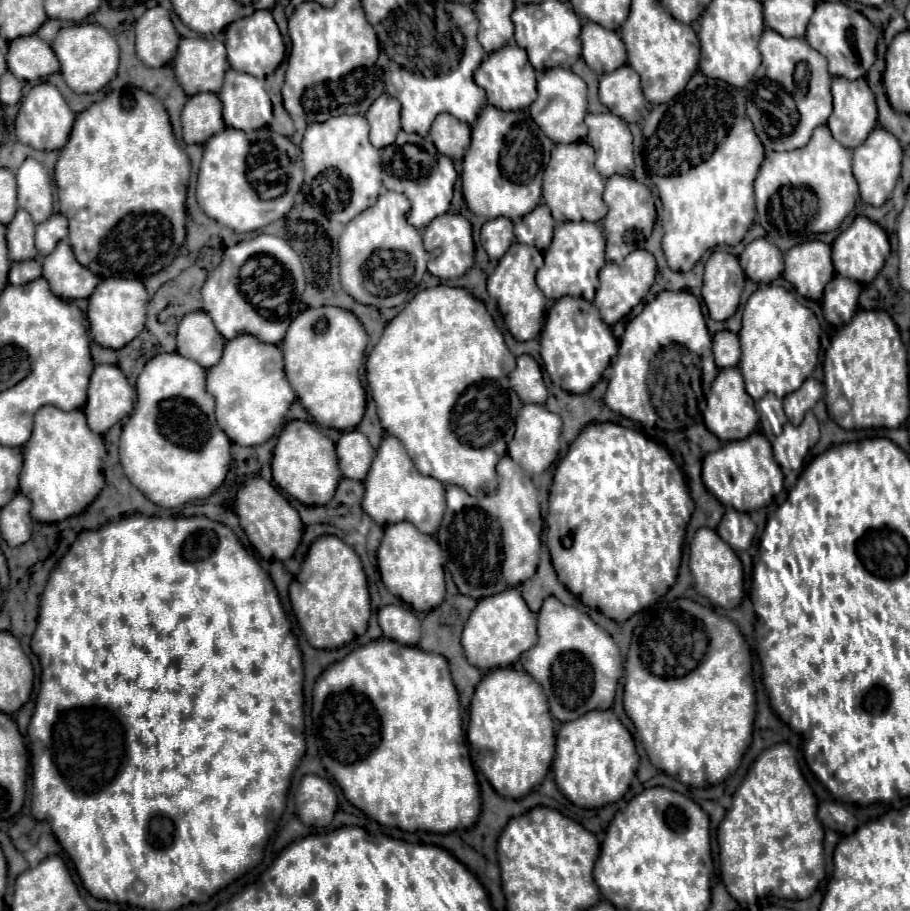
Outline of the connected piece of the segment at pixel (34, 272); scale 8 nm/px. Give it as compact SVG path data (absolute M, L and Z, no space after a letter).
M26 260L26 262L14 262L10 268L10 284L14 286L24 286L30 284L32 280L42 276L42 264L38 260Z

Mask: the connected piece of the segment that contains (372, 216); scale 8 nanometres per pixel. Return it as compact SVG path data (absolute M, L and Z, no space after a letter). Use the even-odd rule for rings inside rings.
M384 192L378 202L358 214L346 224L346 230L340 236L338 254L340 254L340 284L346 294L356 302L368 304L374 308L392 308L406 302L408 294L420 284L428 254L422 246L420 232L408 224L406 214L410 212L410 202L404 194ZM378 264L386 268L390 280L384 286L378 286Z

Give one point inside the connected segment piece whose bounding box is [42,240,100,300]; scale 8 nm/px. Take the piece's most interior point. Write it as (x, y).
(67, 277)

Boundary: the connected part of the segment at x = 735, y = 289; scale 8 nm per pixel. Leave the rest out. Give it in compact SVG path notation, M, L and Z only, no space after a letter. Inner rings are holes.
M712 252L704 268L702 298L708 306L712 320L728 320L734 316L744 290L746 276L738 258L728 252Z

